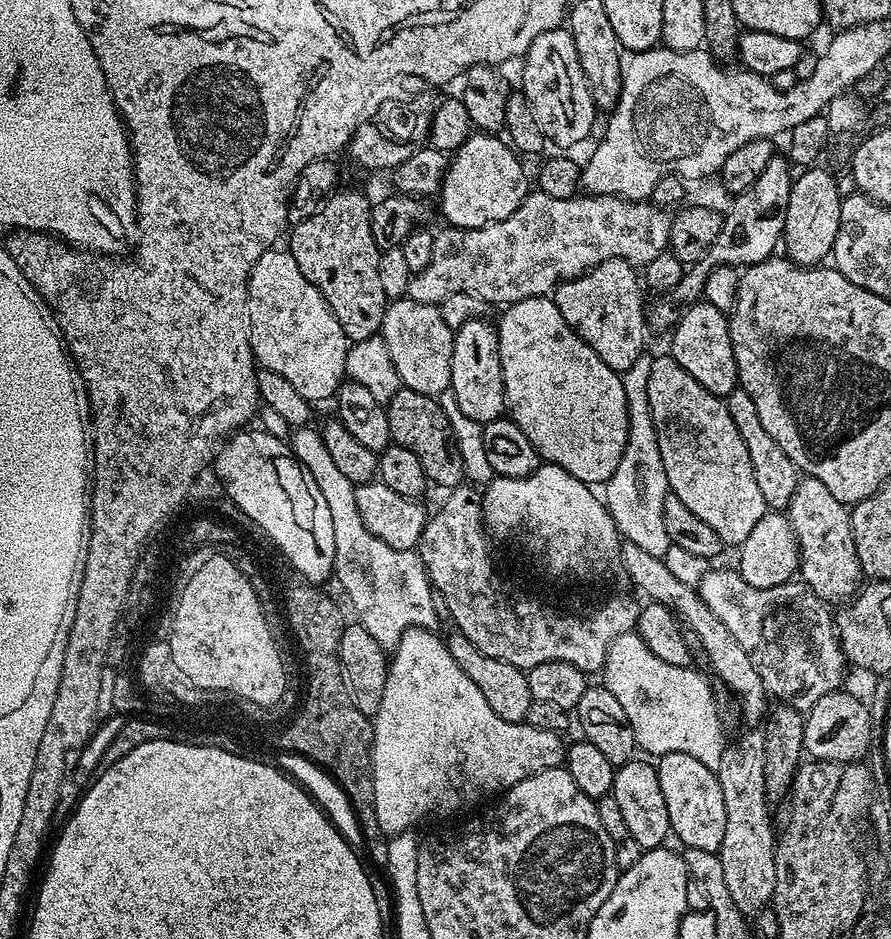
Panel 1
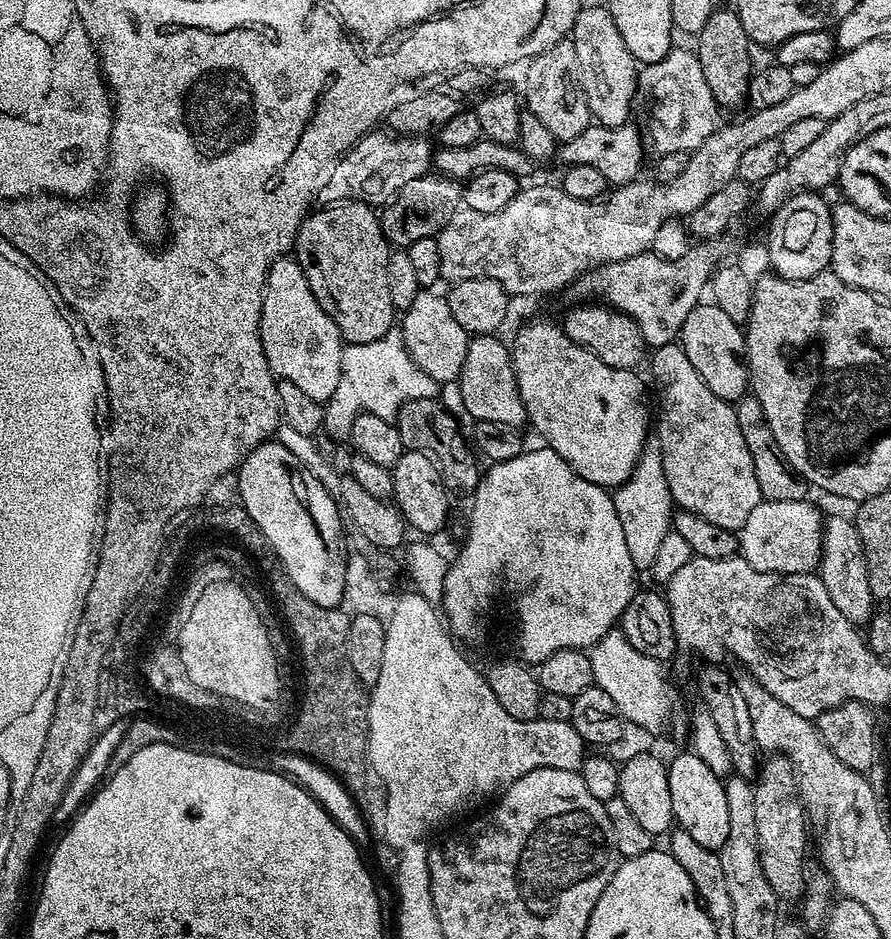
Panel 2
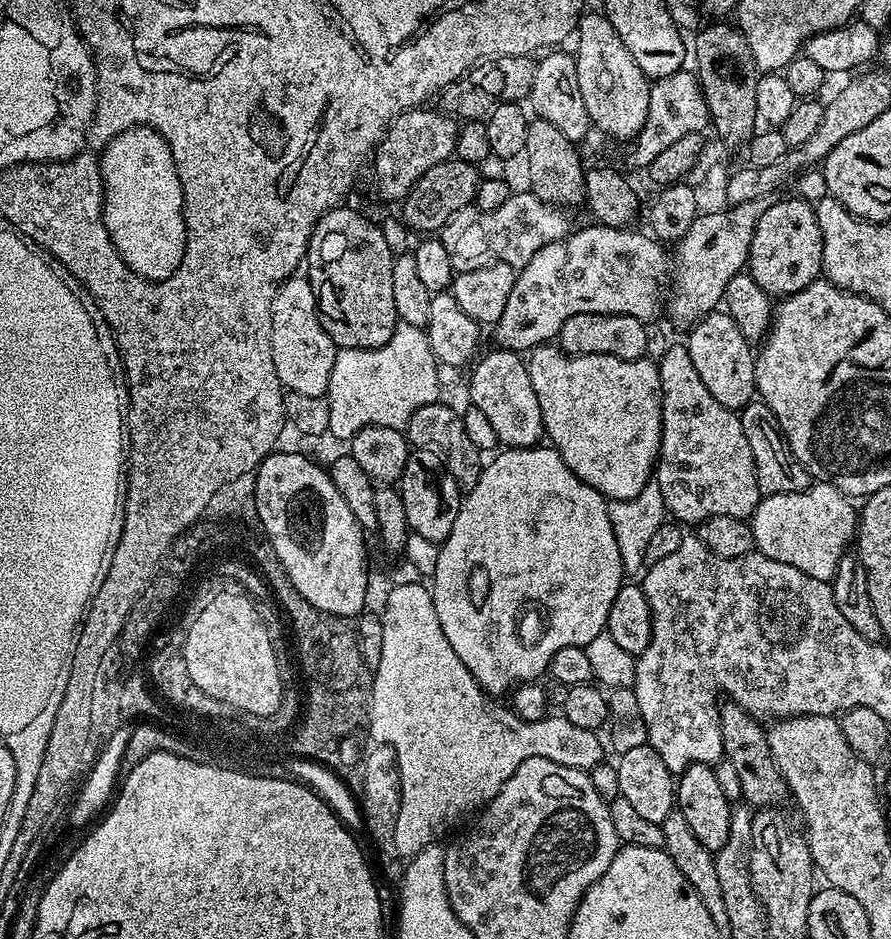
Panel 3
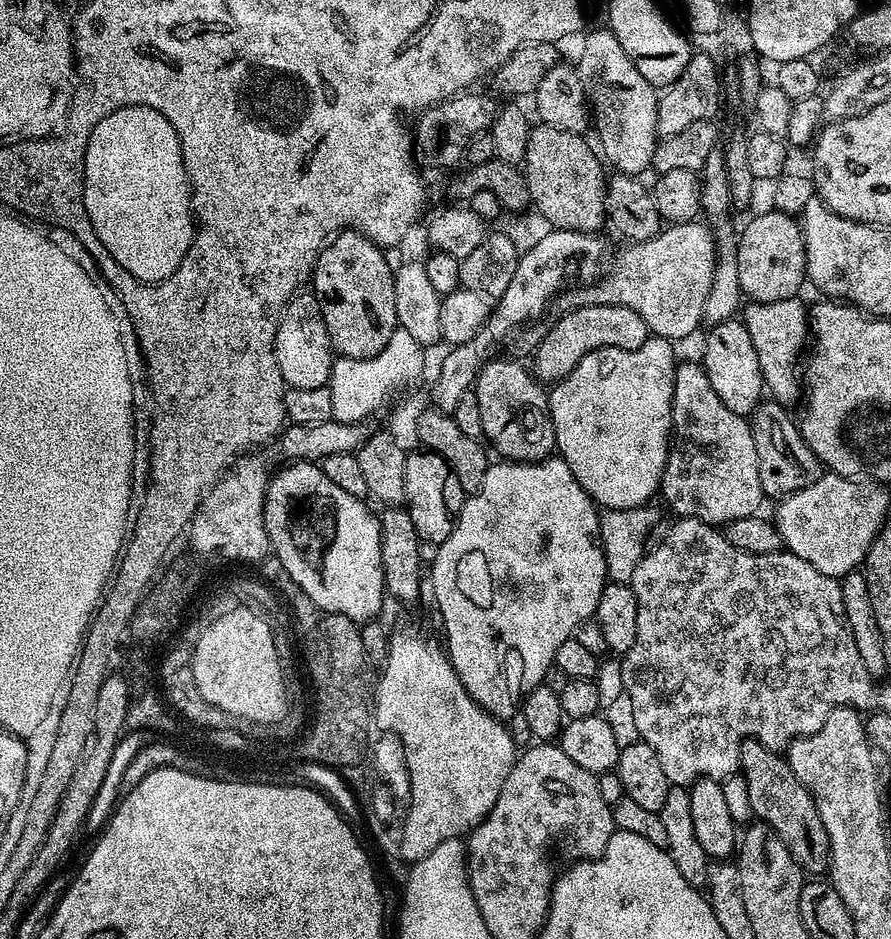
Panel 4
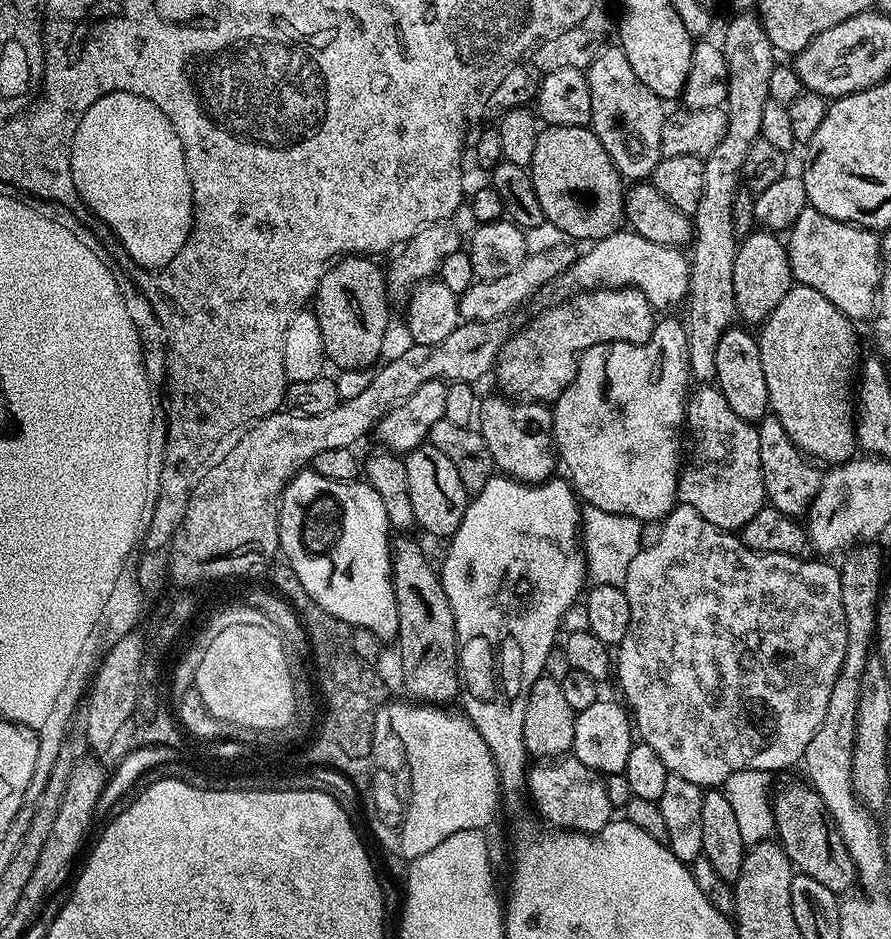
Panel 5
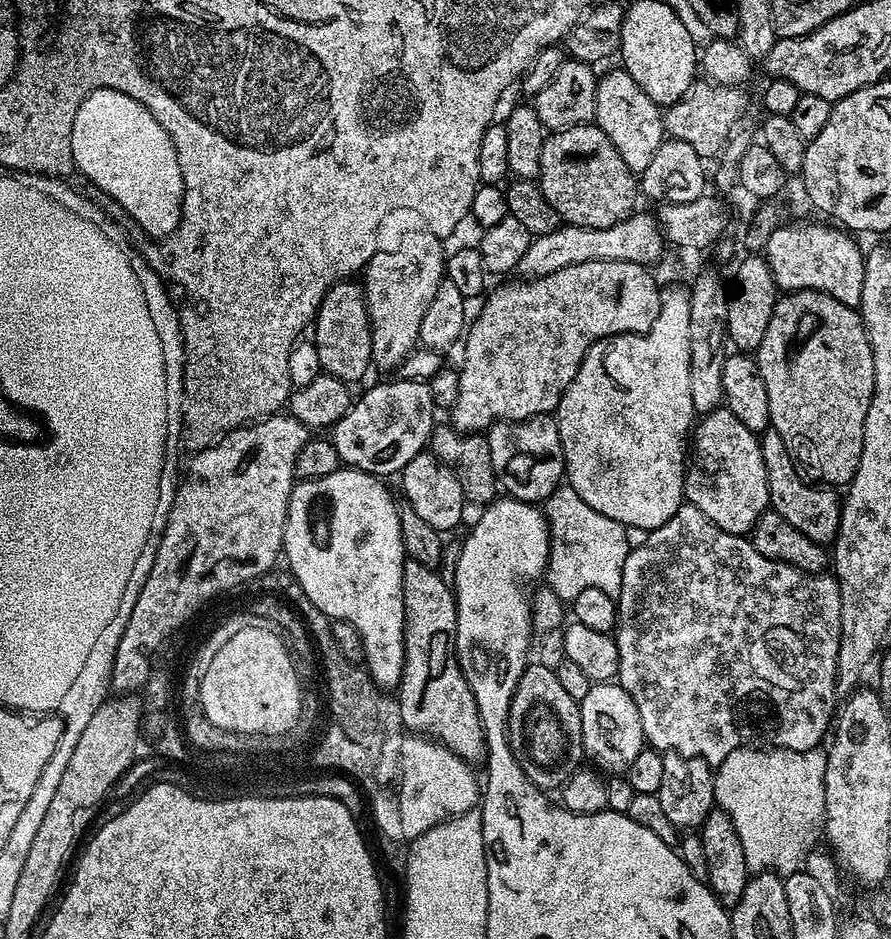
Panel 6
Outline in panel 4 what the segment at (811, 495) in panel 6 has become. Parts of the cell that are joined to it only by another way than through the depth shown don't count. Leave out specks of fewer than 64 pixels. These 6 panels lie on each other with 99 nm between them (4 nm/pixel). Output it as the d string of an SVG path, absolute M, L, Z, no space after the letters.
M761 402L750 417L754 434L754 450L758 450L758 478L765 497L783 498L802 490L822 475L820 460L802 438L797 421L787 407L775 402Z

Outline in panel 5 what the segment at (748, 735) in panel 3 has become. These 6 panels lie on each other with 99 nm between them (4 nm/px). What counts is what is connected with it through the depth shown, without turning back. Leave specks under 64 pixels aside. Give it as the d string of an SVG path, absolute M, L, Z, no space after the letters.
M788 784L773 795L772 816L775 818L776 836L781 848L787 854L793 867L804 876L808 876L826 886L837 896L849 893L852 884L857 881L856 867L850 858L846 844L842 842L832 816L820 795L811 785Z

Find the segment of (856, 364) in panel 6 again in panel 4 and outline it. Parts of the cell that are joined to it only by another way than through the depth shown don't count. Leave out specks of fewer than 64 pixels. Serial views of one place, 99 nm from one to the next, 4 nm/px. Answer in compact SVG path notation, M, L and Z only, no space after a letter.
M795 296L774 303L749 301L742 310L744 325L749 331L754 351L758 353L758 366L762 370L765 389L775 403L785 406L792 406L796 399L801 399L802 376L798 365L805 355L810 336L810 314L807 305L804 306L799 300Z

